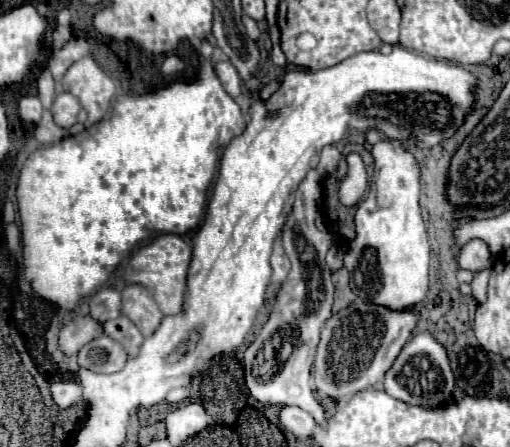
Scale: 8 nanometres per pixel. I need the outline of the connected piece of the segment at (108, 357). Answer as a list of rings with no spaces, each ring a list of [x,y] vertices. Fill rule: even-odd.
[[[99,336],[97,340],[81,348],[79,366],[89,368],[93,372],[101,372],[101,374],[113,374],[125,366],[127,358],[129,356],[125,348],[117,340],[109,336]]]

